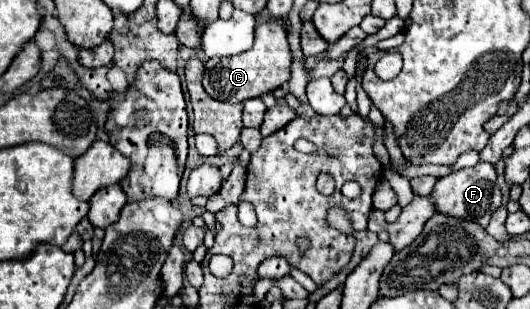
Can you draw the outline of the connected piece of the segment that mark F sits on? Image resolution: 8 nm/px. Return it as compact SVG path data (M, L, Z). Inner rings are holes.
M478 163L476 167L460 169L456 173L450 173L448 177L440 177L430 195L436 213L464 221L474 221L480 227L486 227L494 211L502 205L502 195L496 185L496 171L490 163Z

